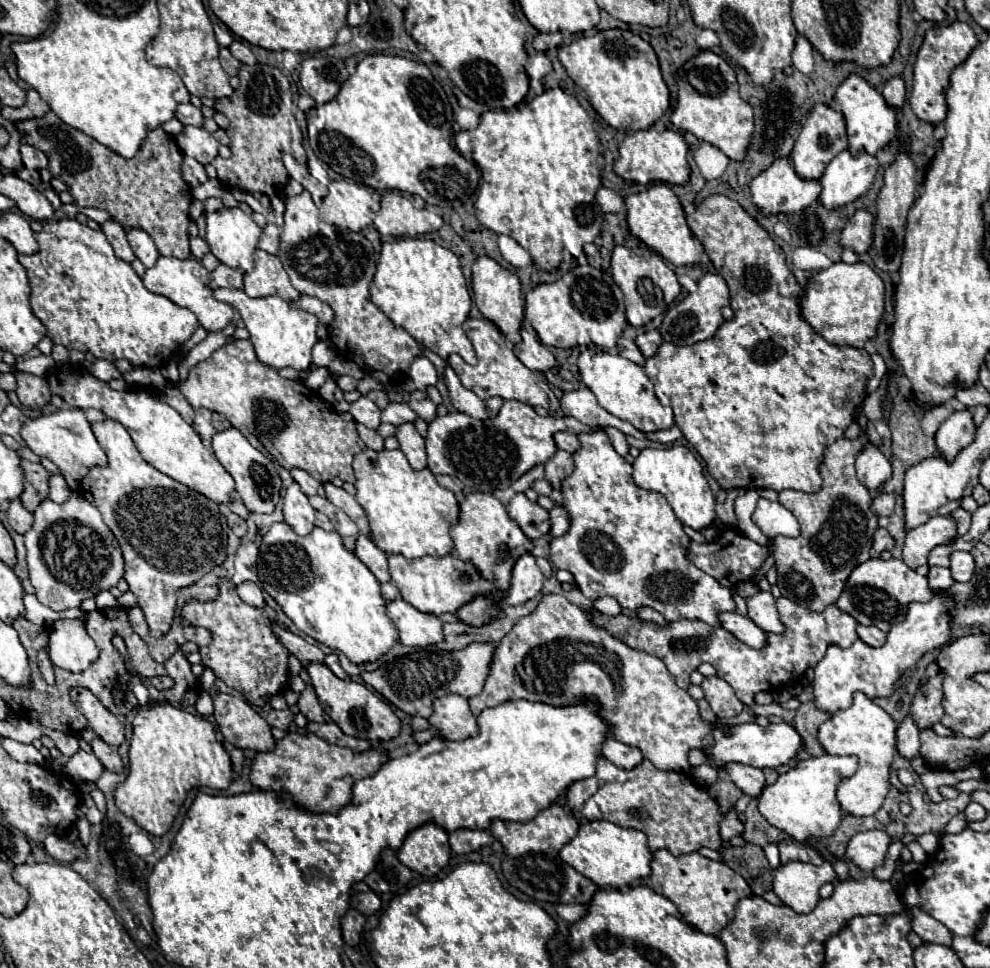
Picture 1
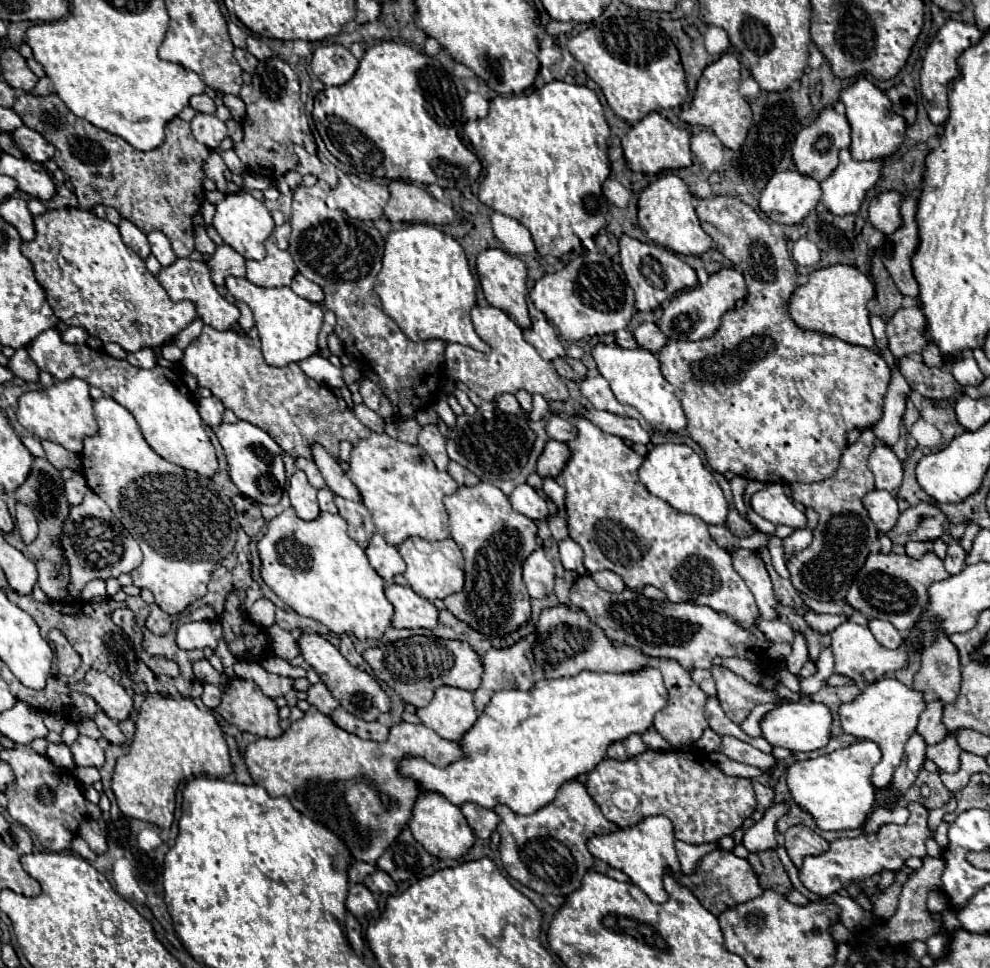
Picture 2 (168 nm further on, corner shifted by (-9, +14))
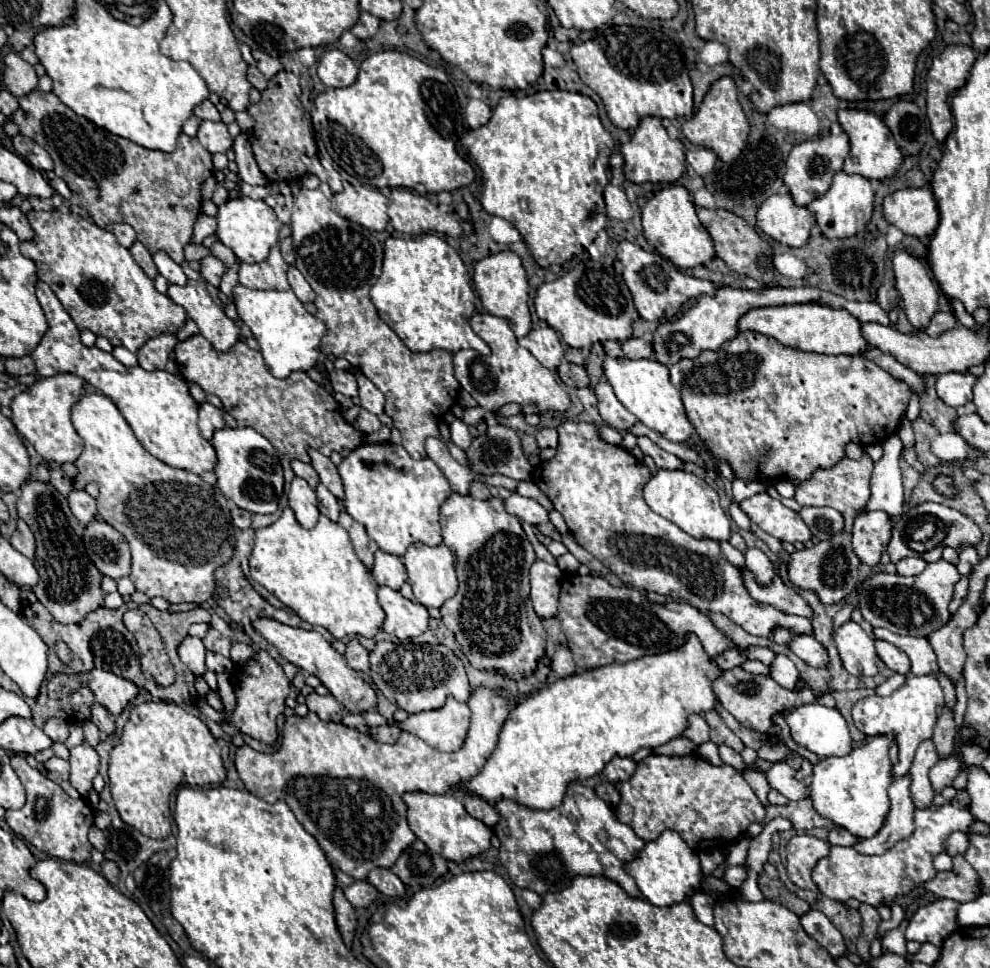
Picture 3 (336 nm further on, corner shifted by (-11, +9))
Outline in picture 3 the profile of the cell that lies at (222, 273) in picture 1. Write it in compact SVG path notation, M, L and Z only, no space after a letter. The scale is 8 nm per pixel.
M205 256L201 262L201 276L205 278L205 282L213 284L213 286L219 286L221 282L221 276L225 274L225 266L221 260L217 260L215 256Z

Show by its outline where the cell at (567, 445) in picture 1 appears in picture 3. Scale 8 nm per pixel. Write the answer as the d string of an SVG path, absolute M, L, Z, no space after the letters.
M541 428L535 432L537 446L543 448L557 448L557 430L555 428Z

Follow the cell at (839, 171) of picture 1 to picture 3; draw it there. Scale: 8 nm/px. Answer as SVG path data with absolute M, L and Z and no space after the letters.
M837 172L833 176L833 184L827 190L825 196L815 198L811 204L807 204L809 212L813 212L817 226L821 228L821 234L825 238L851 238L857 232L865 230L865 226L871 220L873 214L873 192L871 182L863 176L849 176L845 172Z

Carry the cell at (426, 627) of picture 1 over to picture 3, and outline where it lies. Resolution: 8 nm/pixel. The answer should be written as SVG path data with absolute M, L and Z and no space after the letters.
M377 586L377 598L387 614L383 622L383 630L387 634L397 636L399 640L407 640L427 630L429 614L425 606L403 598L397 590L391 590L389 586Z

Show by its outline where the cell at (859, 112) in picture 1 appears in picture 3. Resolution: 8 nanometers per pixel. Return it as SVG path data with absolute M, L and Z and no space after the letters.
M839 110L839 124L843 132L849 136L849 144L851 144L851 154L843 166L845 174L861 174L863 178L869 180L883 180L899 170L903 162L903 154L897 148L893 134L889 132L889 128L883 124L879 116L859 110Z

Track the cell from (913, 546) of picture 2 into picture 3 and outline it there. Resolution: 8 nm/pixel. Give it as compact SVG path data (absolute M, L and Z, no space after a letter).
M903 558L895 564L897 574L901 574L901 576L917 576L925 570L925 566L927 564L921 558Z

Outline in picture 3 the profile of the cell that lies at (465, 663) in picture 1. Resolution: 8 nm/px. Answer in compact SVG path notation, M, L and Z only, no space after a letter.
M377 642L375 650L371 652L371 678L389 702L409 714L437 710L445 704L447 696L453 696L459 702L467 702L471 696L463 662L441 644Z

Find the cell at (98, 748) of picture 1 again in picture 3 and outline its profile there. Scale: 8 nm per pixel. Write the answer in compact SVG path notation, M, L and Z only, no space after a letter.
M97 702L91 706L91 722L93 722L105 736L109 736L109 734L115 732L115 720L113 720L113 716L111 716L101 704L97 704Z

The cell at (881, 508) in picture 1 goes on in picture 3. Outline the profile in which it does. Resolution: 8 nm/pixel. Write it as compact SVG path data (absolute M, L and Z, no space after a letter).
M885 512L859 514L853 524L853 552L865 566L877 566L891 538L891 524Z

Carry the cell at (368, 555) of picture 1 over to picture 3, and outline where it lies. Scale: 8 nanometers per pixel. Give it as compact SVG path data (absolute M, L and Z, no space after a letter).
M381 550L375 552L375 564L373 564L371 574L379 586L383 584L393 590L399 590L407 580L407 572L405 572L401 558L381 552Z

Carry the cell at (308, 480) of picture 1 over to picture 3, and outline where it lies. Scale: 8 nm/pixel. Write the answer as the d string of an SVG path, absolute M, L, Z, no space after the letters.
M293 460L293 462L291 462L291 468L293 468L293 472L295 472L299 478L305 478L311 488L315 488L315 486L319 484L319 476L317 476L317 472L313 470L311 464L305 464L305 462L301 462L301 460Z

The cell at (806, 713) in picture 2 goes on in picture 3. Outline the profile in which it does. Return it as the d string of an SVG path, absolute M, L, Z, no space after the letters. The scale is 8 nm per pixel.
M819 702L805 704L791 710L785 720L791 728L793 740L821 758L845 756L855 746L847 722L837 708L827 708Z

